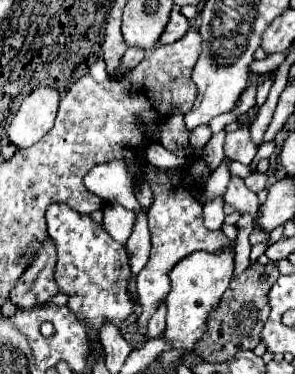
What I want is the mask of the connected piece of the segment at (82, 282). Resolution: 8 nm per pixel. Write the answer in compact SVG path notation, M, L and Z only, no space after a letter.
M53 204L45 212L47 232L57 244L57 270L55 282L59 292L69 294L69 308L87 326L89 336L99 336L101 322L109 320L115 326L123 326L123 320L133 312L133 302L127 294L127 280L131 276L129 258L125 246L115 242L101 224L91 216L79 214L65 204Z

